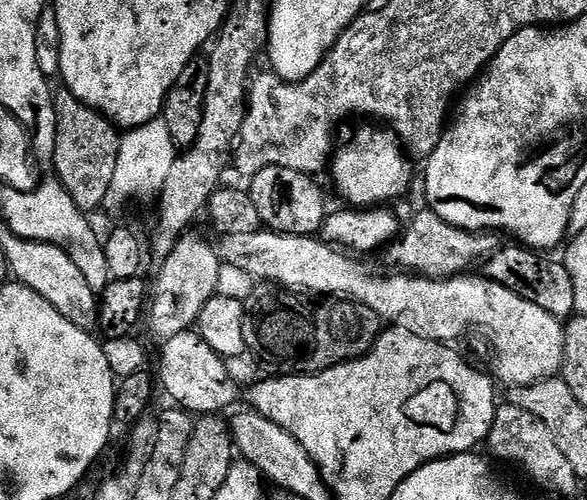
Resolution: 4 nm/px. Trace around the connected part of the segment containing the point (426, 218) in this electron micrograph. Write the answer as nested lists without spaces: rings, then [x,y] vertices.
[[[428,208],[416,211],[413,223],[404,227],[403,233],[384,251],[385,262],[397,266],[398,271],[406,274],[420,274],[423,278],[460,278],[468,275],[473,265],[484,263],[486,258],[500,250],[502,239],[493,232],[474,232],[460,230],[436,212]]]

